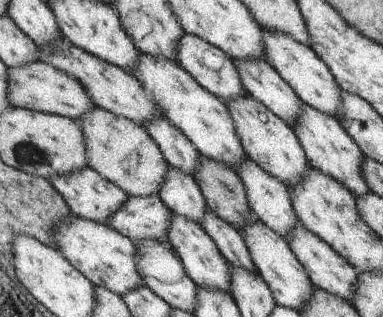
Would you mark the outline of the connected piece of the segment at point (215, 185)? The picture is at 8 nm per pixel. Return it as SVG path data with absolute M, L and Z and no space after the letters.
M199 154L199 165L194 179L206 200L208 210L229 223L238 232L253 221L245 187L238 174L223 163Z

